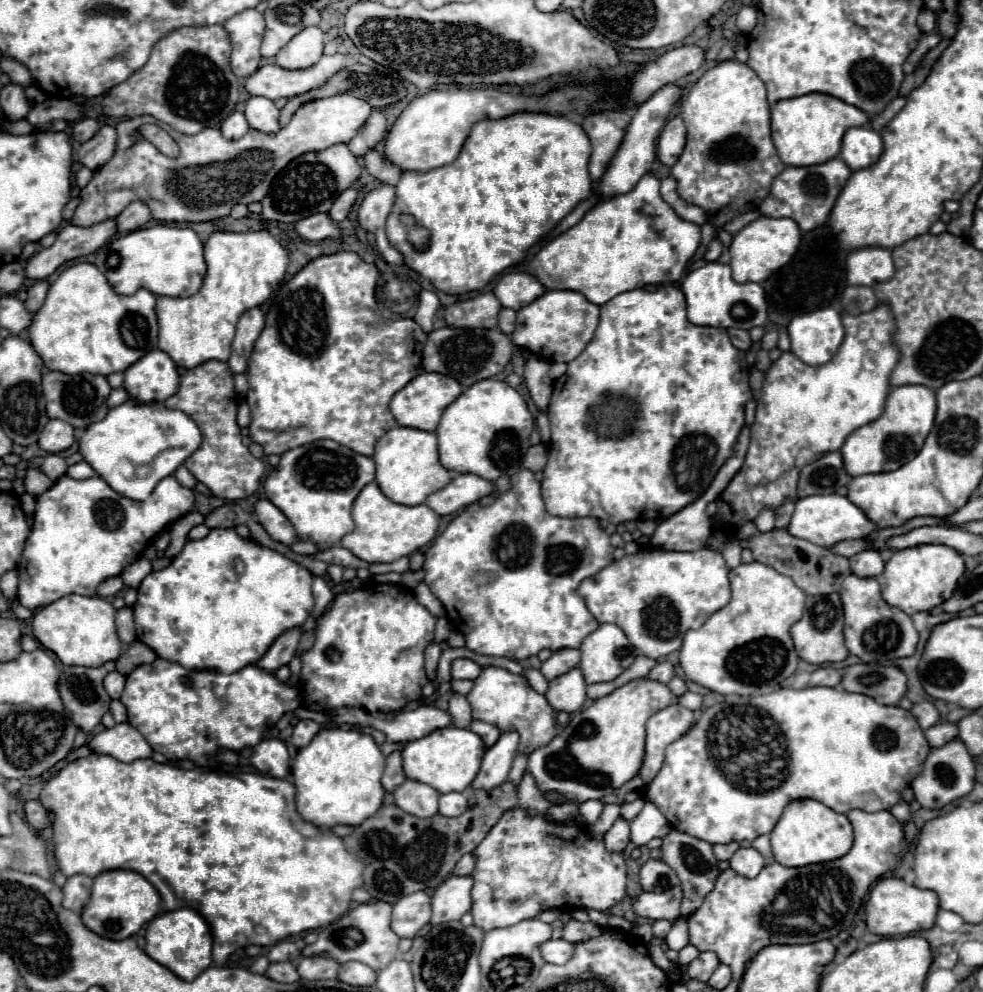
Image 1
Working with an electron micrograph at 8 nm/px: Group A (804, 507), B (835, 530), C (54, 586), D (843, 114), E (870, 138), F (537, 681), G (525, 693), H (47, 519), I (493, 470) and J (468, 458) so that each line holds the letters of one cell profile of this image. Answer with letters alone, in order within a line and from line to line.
A B
C H
D
E
F
G
I J

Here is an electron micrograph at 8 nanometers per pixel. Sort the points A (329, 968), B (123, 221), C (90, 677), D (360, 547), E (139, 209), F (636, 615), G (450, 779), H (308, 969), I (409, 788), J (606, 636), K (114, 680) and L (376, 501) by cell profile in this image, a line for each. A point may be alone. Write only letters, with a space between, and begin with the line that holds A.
A H
B E
C
D L
F
G
I
J
K

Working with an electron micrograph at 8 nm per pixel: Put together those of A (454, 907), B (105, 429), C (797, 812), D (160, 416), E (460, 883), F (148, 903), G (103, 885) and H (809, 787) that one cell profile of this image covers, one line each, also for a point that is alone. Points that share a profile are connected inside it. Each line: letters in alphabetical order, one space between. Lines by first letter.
A E
B D
C
F G
H

